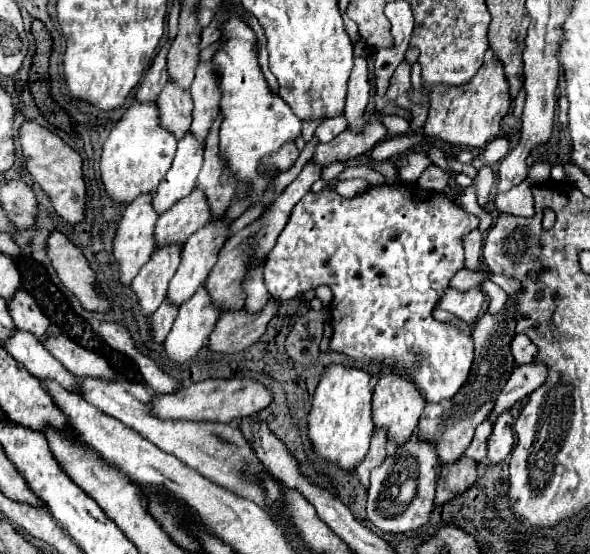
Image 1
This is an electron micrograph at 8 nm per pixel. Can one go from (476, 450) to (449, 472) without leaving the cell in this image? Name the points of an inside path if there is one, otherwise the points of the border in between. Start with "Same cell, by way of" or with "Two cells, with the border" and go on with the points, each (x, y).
Two cells, with the border (464, 454), (466, 457), (470, 457), (470, 459), (474, 459), (474, 461), (477, 461), (478, 464)

